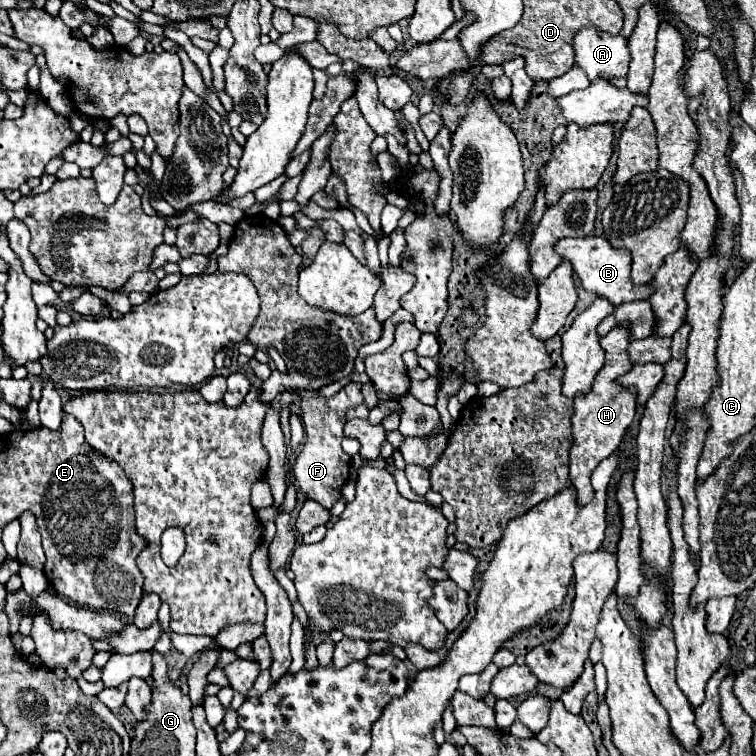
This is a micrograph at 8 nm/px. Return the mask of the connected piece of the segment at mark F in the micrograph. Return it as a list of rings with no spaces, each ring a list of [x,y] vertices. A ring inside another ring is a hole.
[[[349,382],[345,388],[341,388],[333,398],[305,398],[301,400],[301,422],[305,428],[305,442],[299,450],[299,456],[293,464],[293,474],[297,480],[299,490],[307,496],[317,500],[327,510],[333,508],[333,504],[341,498],[341,488],[349,480],[349,454],[343,452],[341,440],[343,440],[343,426],[345,426],[345,412],[351,406],[357,406],[363,402],[361,384]]]

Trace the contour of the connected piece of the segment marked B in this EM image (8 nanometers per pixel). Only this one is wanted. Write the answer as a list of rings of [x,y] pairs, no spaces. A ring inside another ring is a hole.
[[[585,236],[585,238],[563,238],[555,244],[555,252],[571,262],[575,274],[579,276],[585,290],[595,292],[597,296],[607,298],[613,306],[623,302],[645,300],[651,294],[651,284],[633,284],[631,282],[631,252],[617,250],[609,246],[603,236]]]

